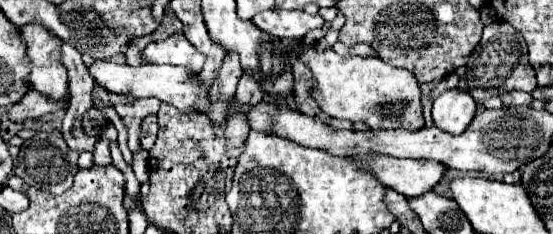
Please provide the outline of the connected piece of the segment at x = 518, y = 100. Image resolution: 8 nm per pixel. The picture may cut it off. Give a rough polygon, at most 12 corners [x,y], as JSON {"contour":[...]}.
{"contour":[[506,92],[500,98],[504,106],[528,106],[528,92]]}

